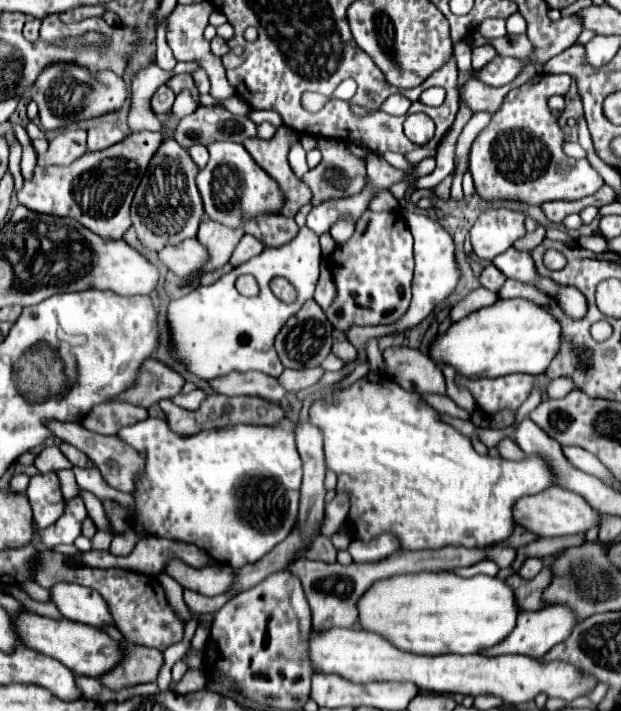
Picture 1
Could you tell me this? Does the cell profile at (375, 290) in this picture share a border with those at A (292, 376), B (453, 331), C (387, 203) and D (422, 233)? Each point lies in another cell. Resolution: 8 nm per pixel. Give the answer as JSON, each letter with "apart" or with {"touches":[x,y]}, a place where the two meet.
{"A":"apart","B":"apart","C":{"touches":[384,211]},"D":{"touches":[411,287]}}

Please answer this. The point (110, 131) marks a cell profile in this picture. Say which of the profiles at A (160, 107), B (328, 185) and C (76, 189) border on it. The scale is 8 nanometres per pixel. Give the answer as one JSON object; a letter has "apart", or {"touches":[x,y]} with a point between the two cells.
{"A":"apart","B":"apart","C":{"touches":[107,148]}}

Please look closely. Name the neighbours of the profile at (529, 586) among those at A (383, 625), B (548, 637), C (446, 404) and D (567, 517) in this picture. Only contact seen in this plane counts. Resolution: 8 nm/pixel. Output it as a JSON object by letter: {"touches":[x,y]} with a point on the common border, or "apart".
{"A":{"touches":[513,595]},"B":{"touches":[533,610]},"C":"apart","D":"apart"}

